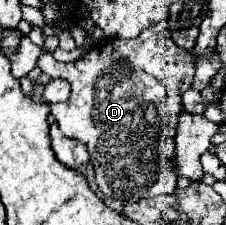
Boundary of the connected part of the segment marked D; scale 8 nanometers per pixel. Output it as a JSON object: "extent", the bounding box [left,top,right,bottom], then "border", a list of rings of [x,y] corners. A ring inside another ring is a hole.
{"extent":[33,21,195,203],"border":[[[167,21],[147,27],[135,39],[107,39],[73,63],[59,63],[51,53],[45,53],[39,59],[39,67],[49,77],[69,81],[71,95],[67,103],[43,101],[43,85],[39,83],[33,99],[49,107],[63,135],[87,145],[97,187],[105,197],[137,203],[137,199],[153,199],[175,191],[175,127],[181,113],[181,93],[191,87],[195,67],[191,53],[181,51],[173,43]],[[99,57],[123,57],[121,75],[115,73],[115,61],[109,61],[113,85],[105,85],[107,61],[99,61]]]}

